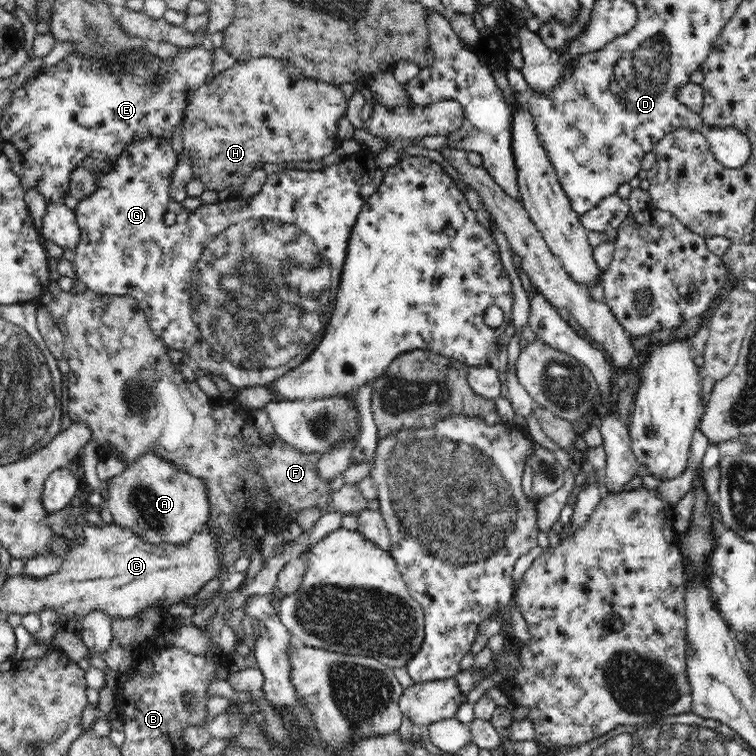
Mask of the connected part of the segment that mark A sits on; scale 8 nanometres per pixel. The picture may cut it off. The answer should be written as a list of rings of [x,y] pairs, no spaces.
[[[148,450],[132,466],[126,467],[122,474],[117,474],[104,484],[108,489],[108,499],[104,505],[113,516],[112,524],[132,528],[134,532],[150,544],[186,544],[196,532],[207,524],[211,508],[207,499],[207,486],[195,476],[178,468],[169,460],[162,460],[157,454]]]

